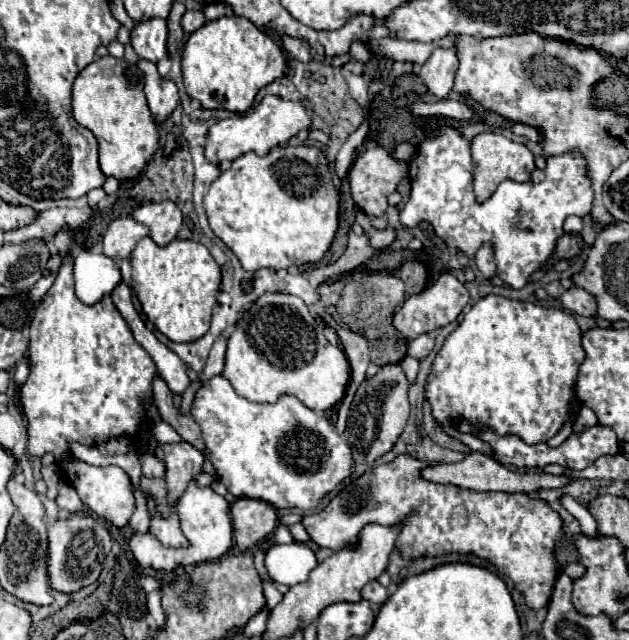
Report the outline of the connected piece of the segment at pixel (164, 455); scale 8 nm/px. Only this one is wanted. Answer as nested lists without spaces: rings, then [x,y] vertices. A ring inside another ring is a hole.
[[[188,442],[178,444],[162,444],[156,456],[166,464],[166,482],[168,482],[168,496],[170,502],[176,500],[186,488],[186,484],[200,474],[200,466],[204,462],[202,452],[198,452]]]

